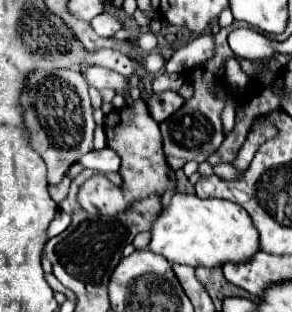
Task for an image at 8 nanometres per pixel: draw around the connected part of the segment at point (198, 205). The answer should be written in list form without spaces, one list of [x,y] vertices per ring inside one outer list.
[[[176,192],[168,208],[164,208],[158,220],[152,226],[152,244],[150,250],[154,254],[164,256],[172,264],[188,264],[188,266],[206,266],[216,268],[228,262],[244,264],[260,252],[258,230],[254,228],[250,216],[242,206],[228,200],[214,198],[198,198],[190,194]]]

